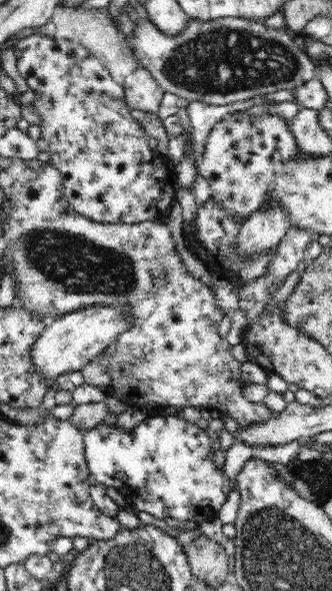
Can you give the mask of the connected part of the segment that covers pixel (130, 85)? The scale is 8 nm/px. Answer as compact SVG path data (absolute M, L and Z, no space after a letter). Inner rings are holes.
M142 67L126 74L123 81L126 107L157 114L164 90L156 83L152 74Z

